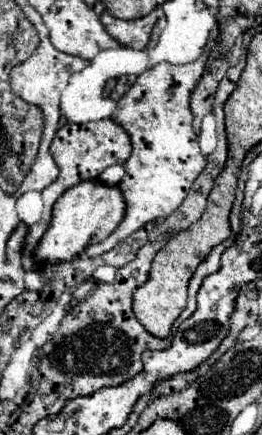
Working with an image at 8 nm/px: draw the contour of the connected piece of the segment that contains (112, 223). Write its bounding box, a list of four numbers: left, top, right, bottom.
[33,181,125,265]

